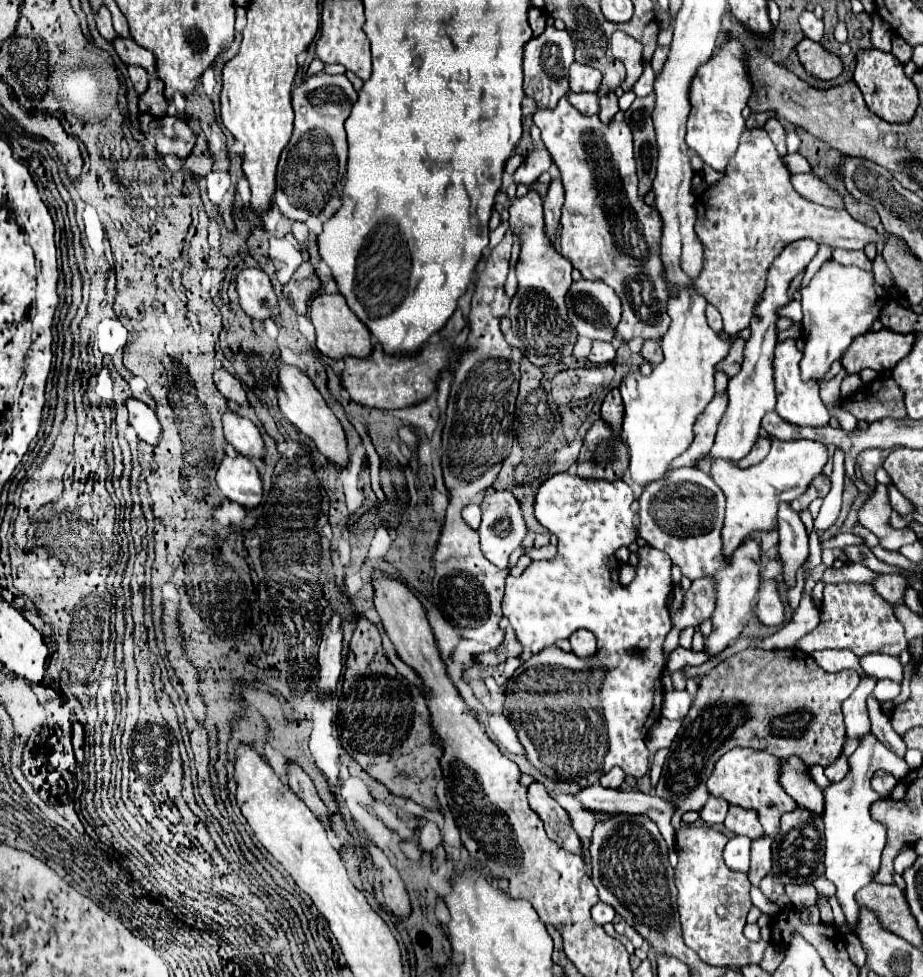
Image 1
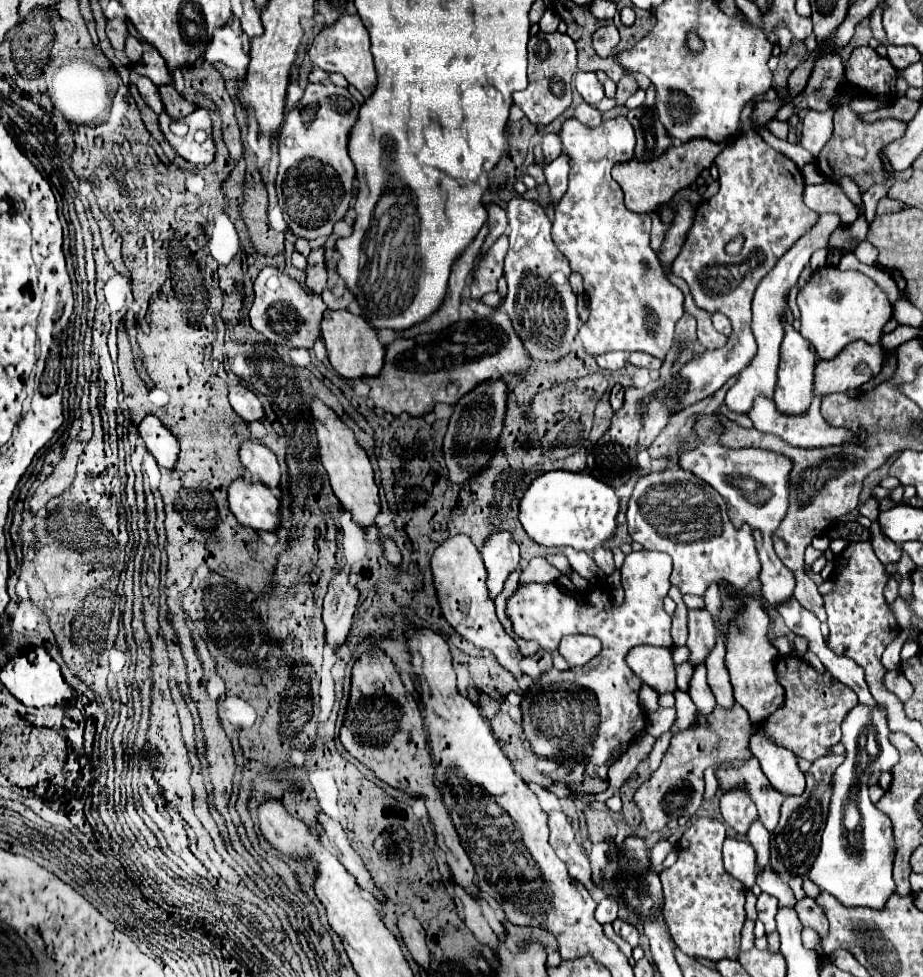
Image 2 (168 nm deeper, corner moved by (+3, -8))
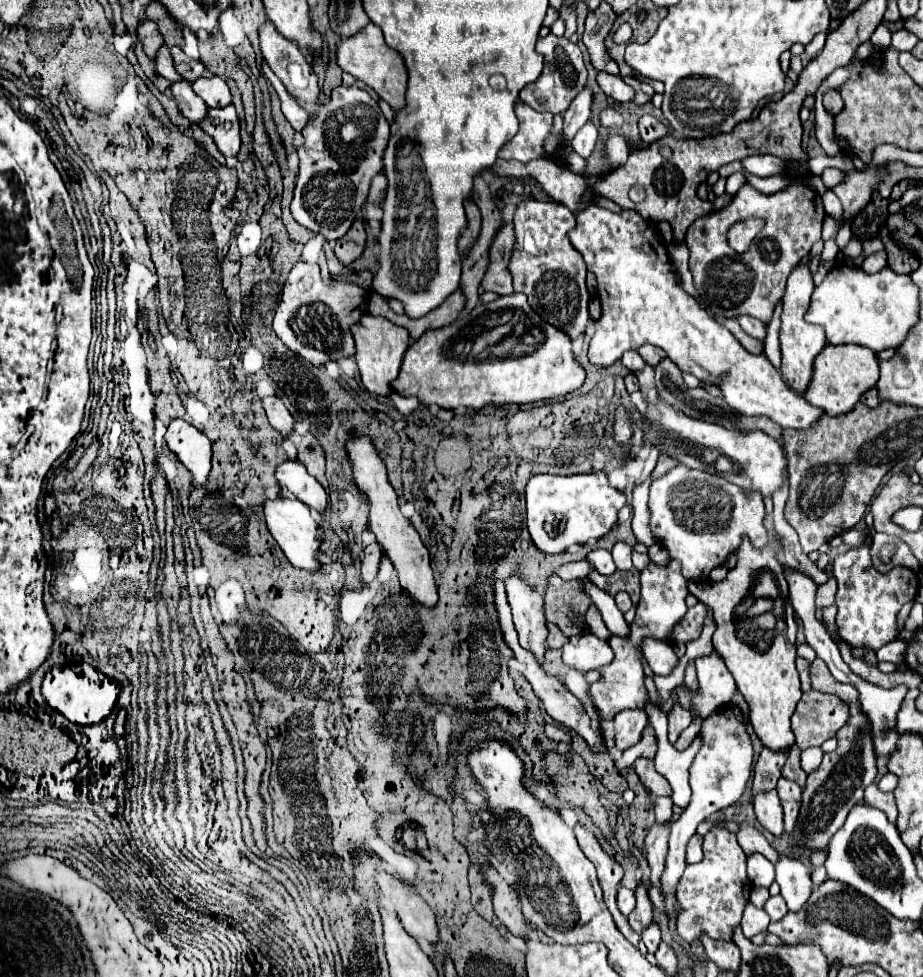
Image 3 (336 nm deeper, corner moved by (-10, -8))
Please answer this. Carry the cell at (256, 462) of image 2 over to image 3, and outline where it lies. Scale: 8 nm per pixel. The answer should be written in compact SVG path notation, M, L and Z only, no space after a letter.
M298 461L280 463L276 467L276 479L282 487L288 489L290 495L300 499L310 509L314 509L318 513L322 513L326 509L328 495L326 495L324 487L312 475L308 475L308 471L302 463L298 463Z

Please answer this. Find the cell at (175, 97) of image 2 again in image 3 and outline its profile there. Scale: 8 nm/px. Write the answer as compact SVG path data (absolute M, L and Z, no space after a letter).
M202 75L200 79L196 79L192 83L192 89L194 89L194 93L198 93L198 97L202 97L202 101L206 101L206 105L210 109L230 105L232 97L230 97L228 85L226 85L226 81L222 77Z

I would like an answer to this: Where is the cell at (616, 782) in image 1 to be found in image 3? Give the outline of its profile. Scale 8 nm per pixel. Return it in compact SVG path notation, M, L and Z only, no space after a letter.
M622 711L614 717L616 727L616 749L624 751L632 745L636 745L642 739L642 733L646 729L646 713L644 711Z

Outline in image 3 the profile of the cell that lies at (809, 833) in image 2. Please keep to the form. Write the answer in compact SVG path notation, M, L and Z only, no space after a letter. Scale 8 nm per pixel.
M822 659L812 661L810 673L812 673L812 689L832 693L850 705L850 721L836 735L838 749L834 753L824 753L824 759L818 771L810 773L806 779L806 787L802 791L802 807L798 815L798 825L790 833L790 845L800 851L826 849L832 835L846 821L848 811L858 801L862 801L864 789L876 779L876 755L870 741L870 725L868 725L868 719L860 711L858 691L854 689L854 685L844 685L836 681L830 669L826 669L826 663Z

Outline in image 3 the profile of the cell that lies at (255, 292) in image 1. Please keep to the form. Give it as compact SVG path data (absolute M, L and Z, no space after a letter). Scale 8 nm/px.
M296 263L282 287L282 299L278 303L278 309L274 313L274 331L282 339L282 343L300 355L302 359L310 361L316 367L322 367L326 361L338 361L342 357L354 355L354 339L350 335L350 325L354 325L362 313L366 311L368 305L368 291L358 287L358 285L348 285L348 283L336 283L332 281L330 287L326 287L320 279L320 269L318 265L308 265L308 263Z

